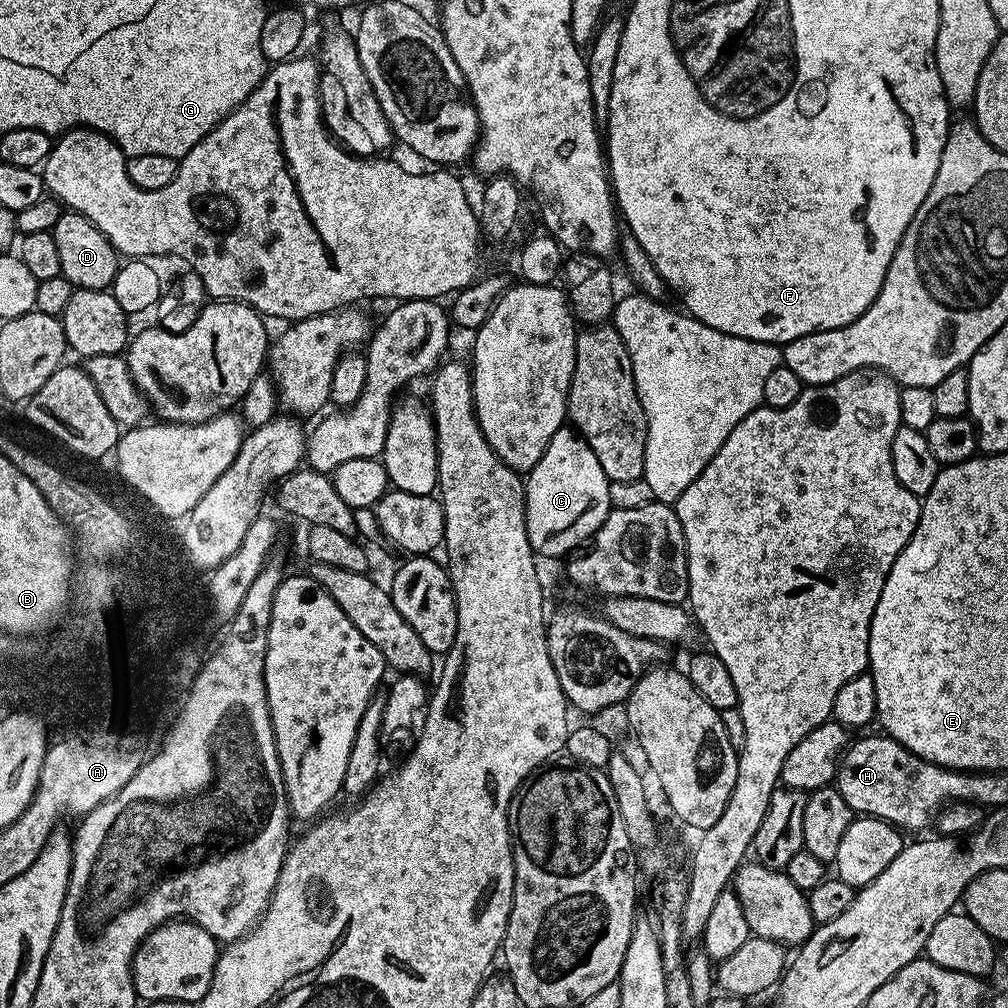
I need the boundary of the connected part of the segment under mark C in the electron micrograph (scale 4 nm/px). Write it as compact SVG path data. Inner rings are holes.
M575 428L558 429L550 438L550 446L546 446L546 454L524 480L526 530L533 553L540 558L575 553L591 541L612 509L610 481L602 470L602 462L594 458L594 450Z

